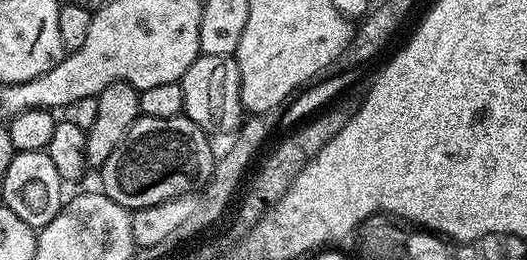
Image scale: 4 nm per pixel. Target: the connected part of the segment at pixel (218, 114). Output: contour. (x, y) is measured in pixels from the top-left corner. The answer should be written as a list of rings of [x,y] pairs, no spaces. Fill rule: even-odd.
[[[200,54],[185,70],[181,81],[185,102],[184,113],[208,134],[229,132],[235,134],[245,120],[245,109],[241,102],[239,67],[234,56],[205,56]]]

